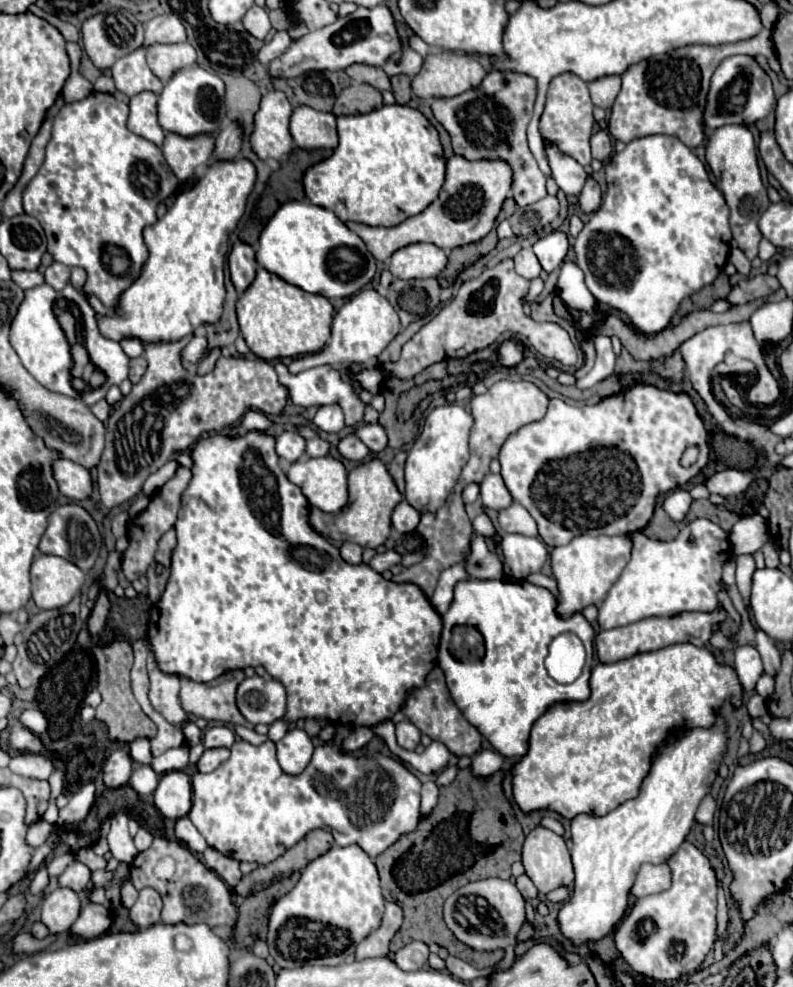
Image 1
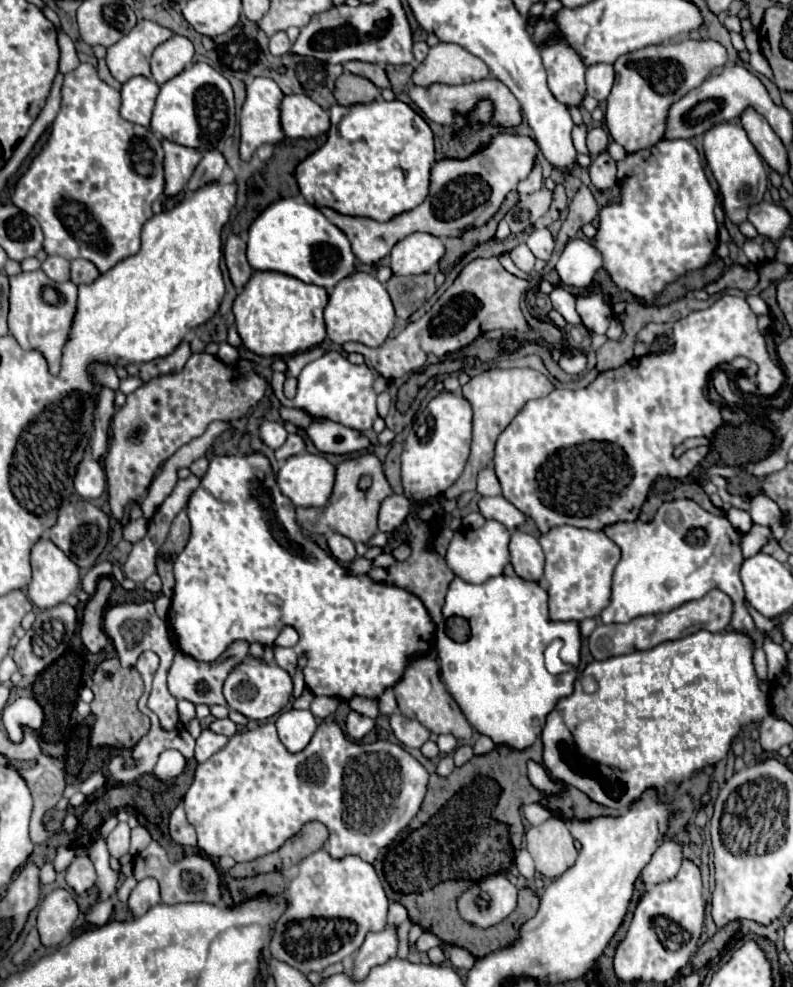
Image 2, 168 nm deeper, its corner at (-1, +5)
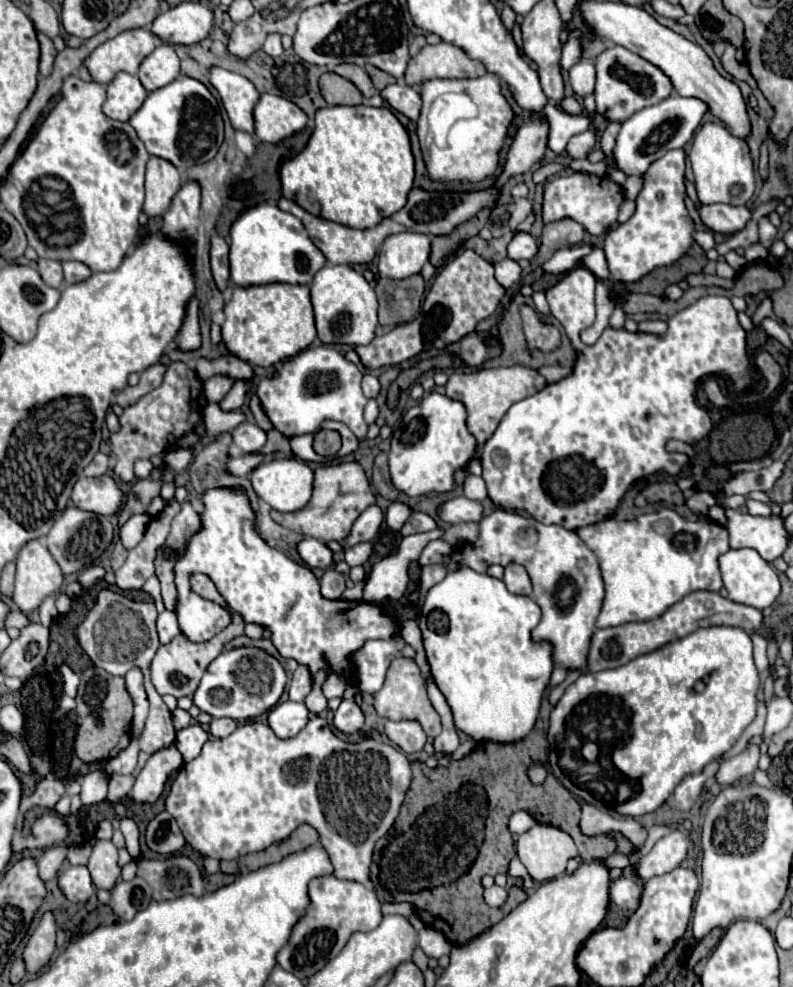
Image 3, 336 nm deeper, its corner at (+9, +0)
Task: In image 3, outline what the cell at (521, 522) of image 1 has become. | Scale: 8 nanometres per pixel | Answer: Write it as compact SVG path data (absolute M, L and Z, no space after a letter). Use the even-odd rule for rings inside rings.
M455 497L439 509L439 515L447 523L479 523L483 517L483 505L467 497Z

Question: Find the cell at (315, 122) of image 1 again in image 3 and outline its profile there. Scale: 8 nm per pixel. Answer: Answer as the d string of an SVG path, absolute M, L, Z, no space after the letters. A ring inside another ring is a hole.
M261 95L259 103L253 111L255 117L255 133L261 141L279 143L295 133L299 133L307 125L307 115L303 109L293 105L279 95Z

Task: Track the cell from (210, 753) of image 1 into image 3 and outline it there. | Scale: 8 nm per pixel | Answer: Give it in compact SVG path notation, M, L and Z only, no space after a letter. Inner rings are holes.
M189 725L189 727L181 729L181 731L177 731L175 747L183 755L183 761L189 763L201 753L207 739L209 739L209 735L201 725Z

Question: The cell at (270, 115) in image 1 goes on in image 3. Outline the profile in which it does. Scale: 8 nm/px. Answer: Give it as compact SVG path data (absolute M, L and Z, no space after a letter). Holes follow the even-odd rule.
M213 67L209 73L209 79L221 95L221 101L231 119L231 125L237 131L255 135L253 105L261 97L261 93L255 89L255 85L249 79L245 79L243 75L231 73L221 67Z

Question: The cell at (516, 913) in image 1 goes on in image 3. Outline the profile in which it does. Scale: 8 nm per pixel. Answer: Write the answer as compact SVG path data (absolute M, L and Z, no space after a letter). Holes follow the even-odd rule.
M493 885L493 887L485 889L483 897L485 897L485 903L489 907L501 907L505 903L505 899L507 899L507 889L503 889L499 885Z

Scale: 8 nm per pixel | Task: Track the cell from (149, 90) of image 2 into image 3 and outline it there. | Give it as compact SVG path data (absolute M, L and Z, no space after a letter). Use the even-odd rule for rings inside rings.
M117 73L117 77L107 85L107 101L103 113L115 121L129 121L133 113L143 105L147 97L145 87L135 75Z

